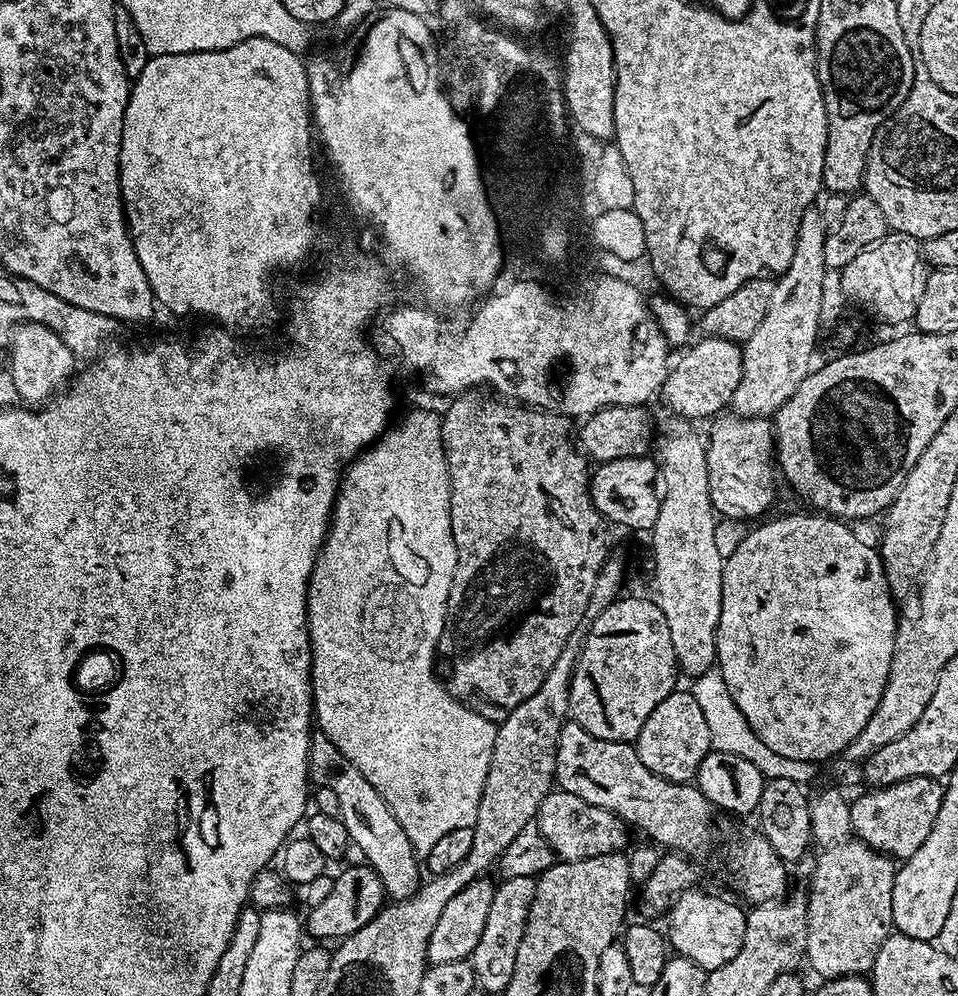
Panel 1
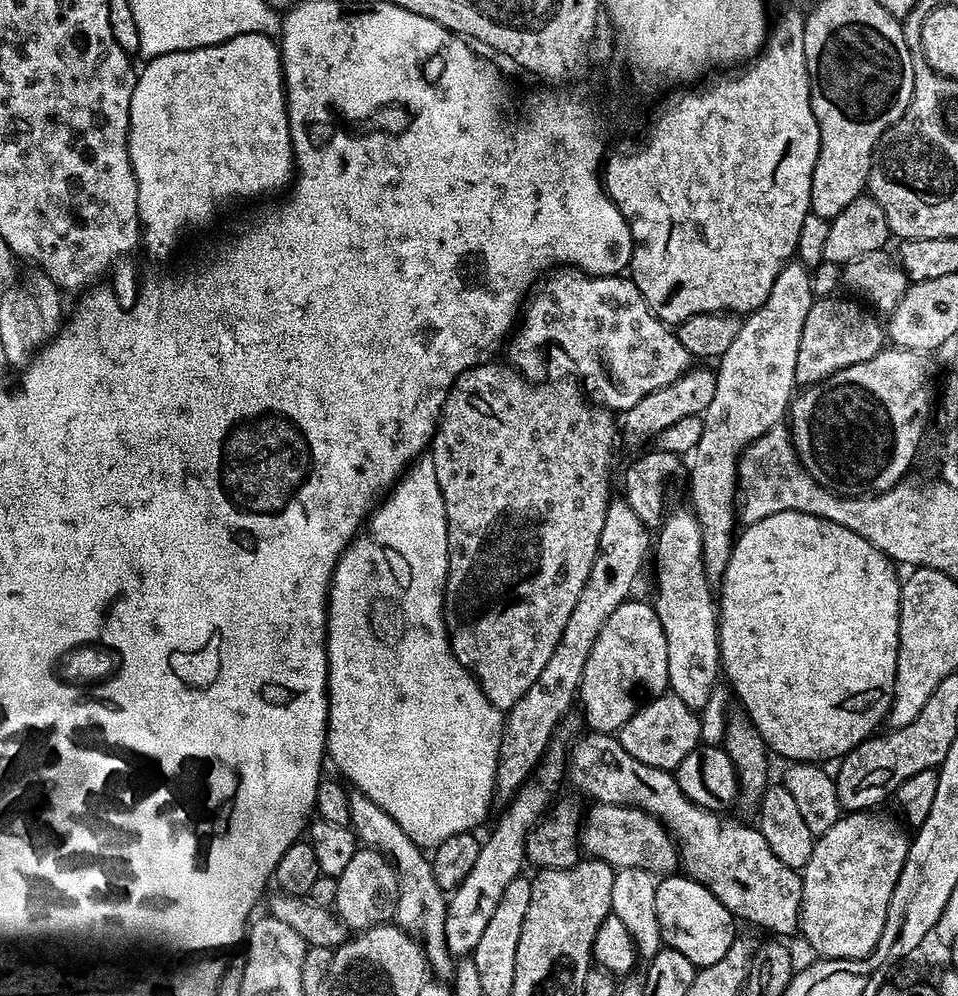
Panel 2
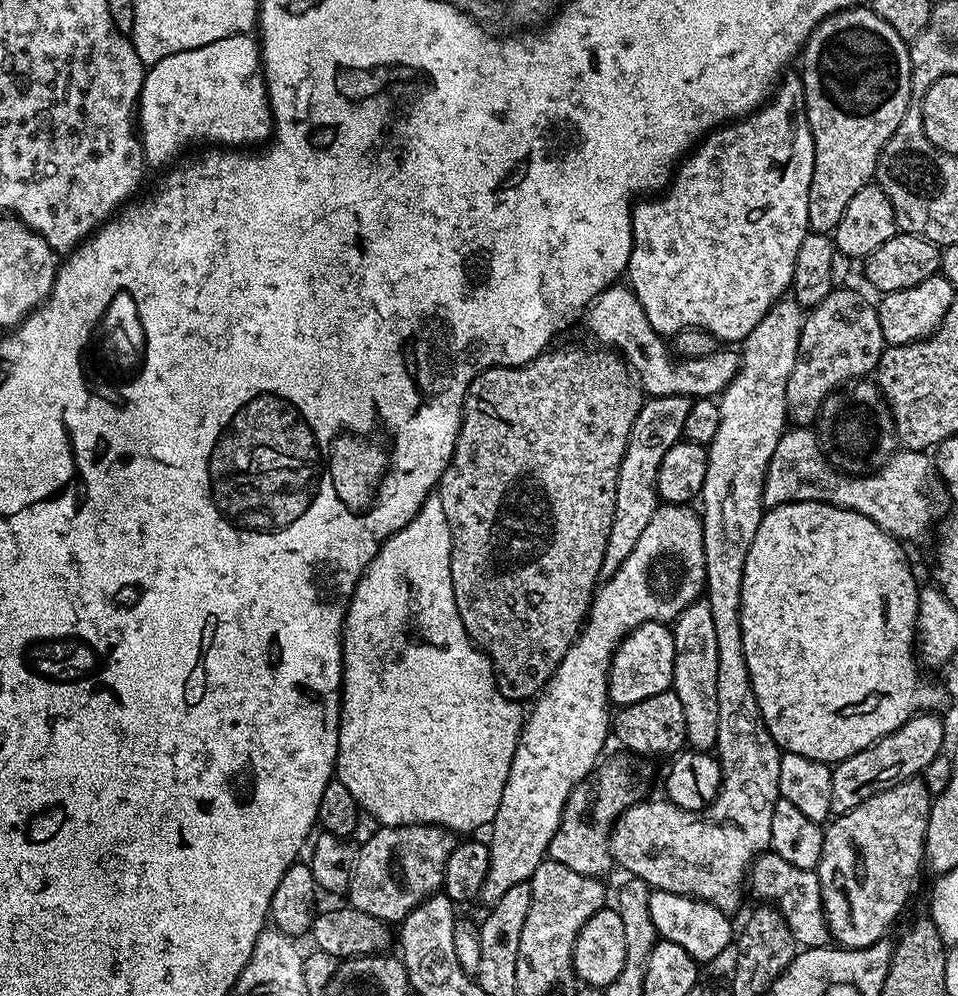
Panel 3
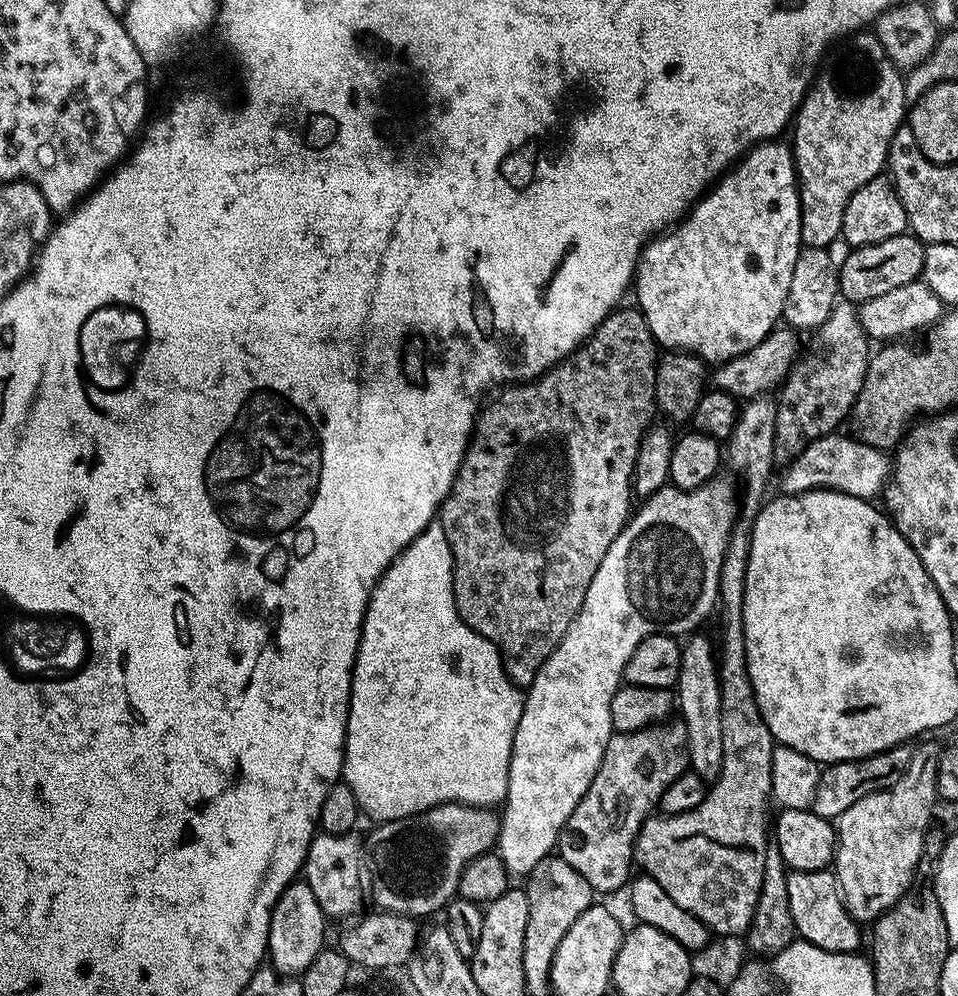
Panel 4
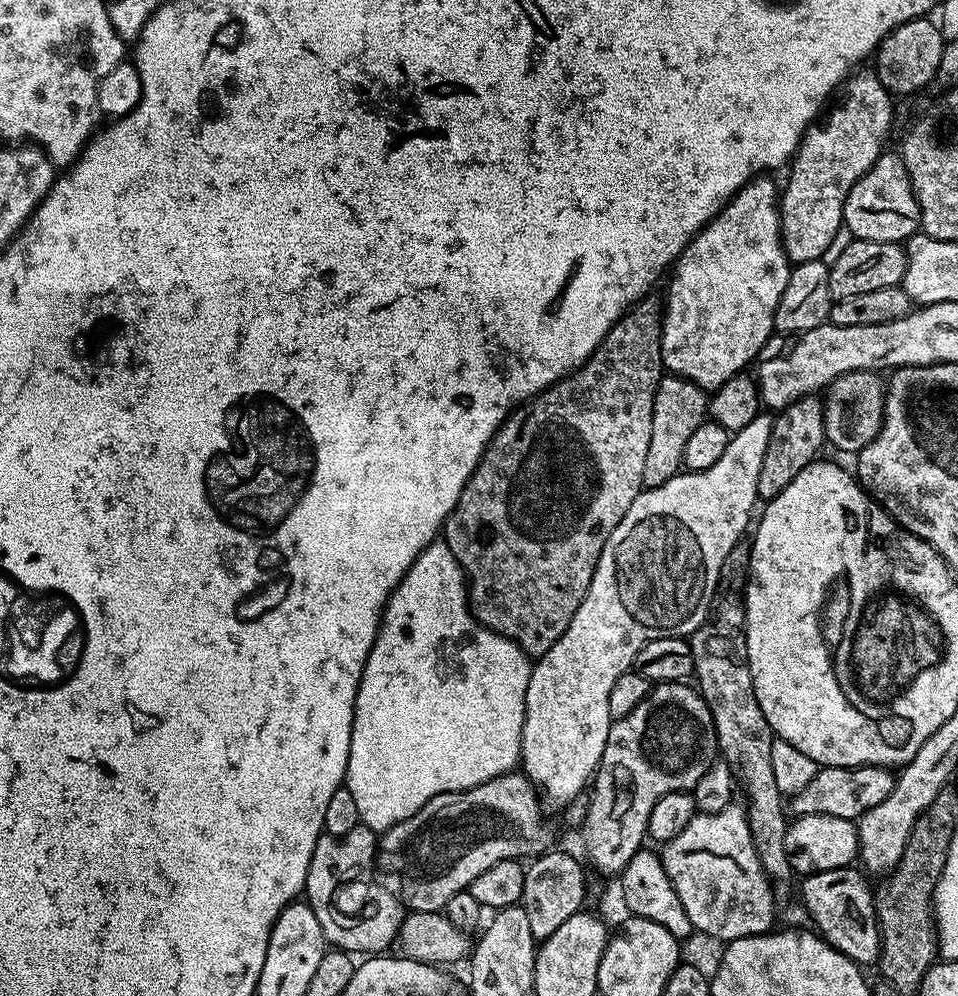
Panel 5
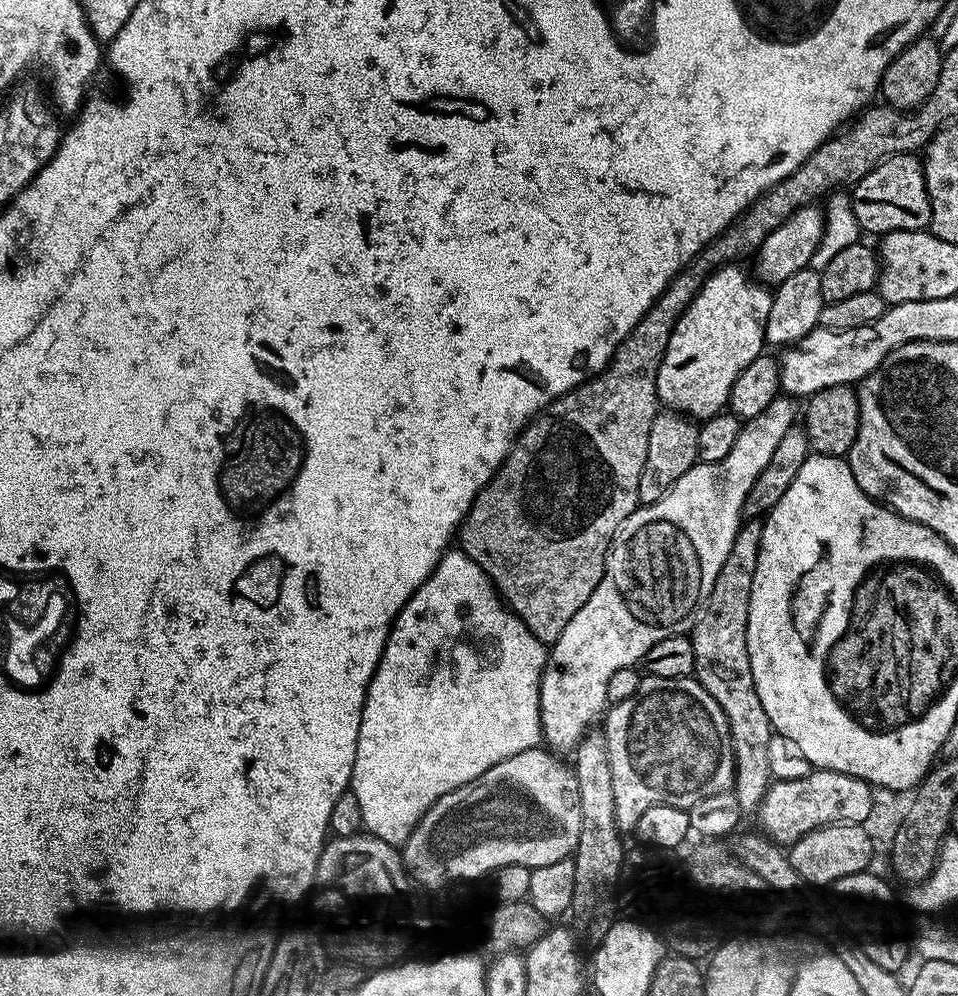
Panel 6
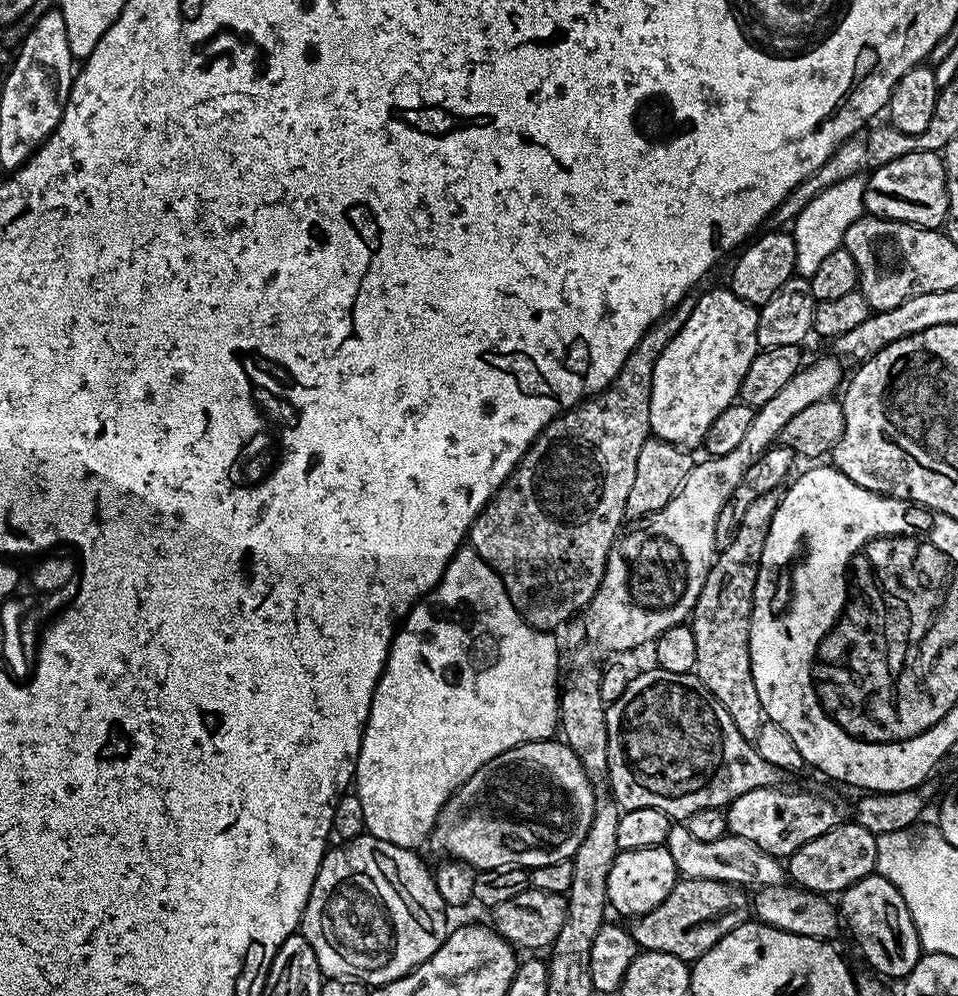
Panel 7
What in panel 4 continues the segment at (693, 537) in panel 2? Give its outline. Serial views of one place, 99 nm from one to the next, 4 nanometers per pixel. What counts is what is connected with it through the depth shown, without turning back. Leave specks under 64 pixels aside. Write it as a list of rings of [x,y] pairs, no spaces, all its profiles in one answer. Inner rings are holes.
[[[692,634],[683,641],[680,653],[680,676],[674,685],[674,696],[678,701],[678,716],[684,721],[688,735],[688,754],[691,771],[706,782],[715,781],[722,766],[722,710],[720,709],[720,674],[718,671],[718,652],[706,637]]]

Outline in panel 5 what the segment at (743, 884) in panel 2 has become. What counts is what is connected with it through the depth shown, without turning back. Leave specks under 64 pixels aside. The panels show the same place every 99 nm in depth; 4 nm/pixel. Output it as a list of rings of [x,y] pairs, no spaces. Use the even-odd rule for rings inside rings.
[[[849,866],[838,870],[822,870],[799,881],[798,896],[804,899],[804,908],[813,920],[815,931],[824,937],[831,948],[850,957],[861,966],[875,965],[880,958],[880,924],[876,921],[877,897],[868,889],[865,873]]]

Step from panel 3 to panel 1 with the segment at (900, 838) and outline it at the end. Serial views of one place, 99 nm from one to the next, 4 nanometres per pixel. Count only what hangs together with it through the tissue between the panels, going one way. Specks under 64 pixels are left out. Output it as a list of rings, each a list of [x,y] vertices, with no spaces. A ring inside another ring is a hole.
[[[849,838],[842,844],[835,844],[833,848],[825,848],[819,853],[820,857],[815,857],[812,866],[812,875],[810,883],[812,885],[806,888],[808,898],[808,933],[806,934],[806,964],[809,964],[814,971],[820,975],[820,978],[835,978],[838,976],[858,976],[868,974],[872,971],[872,963],[878,954],[878,950],[882,946],[882,942],[893,931],[891,916],[891,898],[893,897],[894,880],[897,871],[897,865],[894,863],[893,857],[884,855],[883,852],[875,852],[873,848],[868,847],[863,840],[859,838]]]

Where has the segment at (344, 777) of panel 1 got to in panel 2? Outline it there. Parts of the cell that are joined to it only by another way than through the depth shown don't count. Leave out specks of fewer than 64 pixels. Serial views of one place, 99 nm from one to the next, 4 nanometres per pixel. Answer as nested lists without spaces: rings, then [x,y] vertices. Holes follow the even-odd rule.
[[[353,791],[348,797],[350,804],[350,827],[356,833],[356,839],[365,848],[373,848],[375,852],[384,853],[396,874],[396,911],[394,920],[405,932],[417,937],[424,949],[424,959],[431,975],[436,978],[451,977],[454,971],[454,957],[446,946],[446,910],[448,901],[446,893],[434,882],[431,859],[425,849],[420,848],[390,818],[380,806],[374,806],[370,798],[361,792]]]

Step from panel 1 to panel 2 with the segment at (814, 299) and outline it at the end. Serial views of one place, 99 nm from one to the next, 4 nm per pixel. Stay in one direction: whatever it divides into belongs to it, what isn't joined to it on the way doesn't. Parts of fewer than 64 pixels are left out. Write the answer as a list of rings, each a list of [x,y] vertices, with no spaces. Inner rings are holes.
[[[789,262],[785,268],[778,274],[778,278],[774,278],[774,286],[770,286],[770,294],[766,298],[766,302],[762,302],[762,306],[756,311],[747,313],[743,317],[740,329],[738,330],[738,338],[734,338],[734,342],[730,342],[730,350],[719,353],[720,368],[715,369],[716,374],[716,390],[714,398],[710,398],[710,406],[703,409],[704,425],[702,426],[702,438],[698,438],[698,446],[690,454],[689,462],[686,468],[692,471],[692,504],[691,507],[696,513],[696,517],[700,522],[702,530],[702,550],[704,554],[704,565],[706,566],[706,574],[709,580],[720,582],[727,572],[727,566],[730,562],[732,554],[732,545],[734,543],[734,533],[738,528],[738,477],[740,475],[740,457],[744,455],[744,449],[748,447],[752,441],[762,438],[762,434],[766,434],[766,430],[770,430],[775,424],[781,423],[785,419],[786,413],[789,411],[790,405],[794,399],[794,391],[797,387],[796,375],[794,374],[794,366],[798,366],[798,342],[802,342],[802,328],[806,326],[806,314],[810,314],[810,306],[814,299],[812,290],[813,273],[805,268],[803,263]]]

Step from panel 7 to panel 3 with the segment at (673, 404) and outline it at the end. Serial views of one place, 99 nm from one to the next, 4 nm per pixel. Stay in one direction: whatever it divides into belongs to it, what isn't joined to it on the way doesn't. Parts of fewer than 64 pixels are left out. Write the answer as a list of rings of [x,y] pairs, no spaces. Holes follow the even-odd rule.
[[[799,75],[790,76],[777,87],[774,95],[764,107],[756,109],[752,115],[744,117],[743,120],[729,122],[717,128],[716,131],[708,133],[703,141],[692,149],[687,159],[679,165],[674,179],[663,194],[633,203],[632,249],[626,269],[626,280],[632,293],[638,298],[642,310],[646,310],[646,318],[652,329],[665,338],[671,338],[677,332],[687,328],[702,328],[710,333],[717,342],[723,342],[728,346],[739,345],[762,322],[762,318],[766,318],[766,314],[777,300],[791,289],[794,258],[798,258],[798,246],[802,246],[802,238],[806,238],[810,231],[808,227],[808,199],[810,198],[810,182],[814,174],[814,154],[816,151],[808,119],[804,113],[803,79]]]

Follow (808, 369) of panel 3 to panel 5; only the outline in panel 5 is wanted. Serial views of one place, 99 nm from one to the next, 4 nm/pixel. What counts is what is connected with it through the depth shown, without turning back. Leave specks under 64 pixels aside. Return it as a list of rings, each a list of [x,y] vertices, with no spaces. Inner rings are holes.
[[[819,395],[803,396],[790,406],[779,409],[775,413],[770,443],[766,445],[766,454],[762,458],[762,471],[758,473],[757,497],[761,501],[773,500],[806,466],[821,455],[820,447],[825,447],[824,439],[824,406]]]

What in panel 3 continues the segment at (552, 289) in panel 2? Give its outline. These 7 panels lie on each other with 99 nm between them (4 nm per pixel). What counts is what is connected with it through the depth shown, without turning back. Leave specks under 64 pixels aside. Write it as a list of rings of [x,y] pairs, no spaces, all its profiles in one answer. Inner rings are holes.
[[[617,282],[596,296],[586,309],[587,320],[588,332],[597,340],[593,341],[605,349],[619,353],[634,373],[639,387],[649,397],[716,398],[726,390],[726,386],[730,386],[732,379],[740,372],[740,352],[728,346],[721,347],[702,358],[677,358],[669,341],[650,326],[646,310],[642,310],[631,287],[623,283]]]

